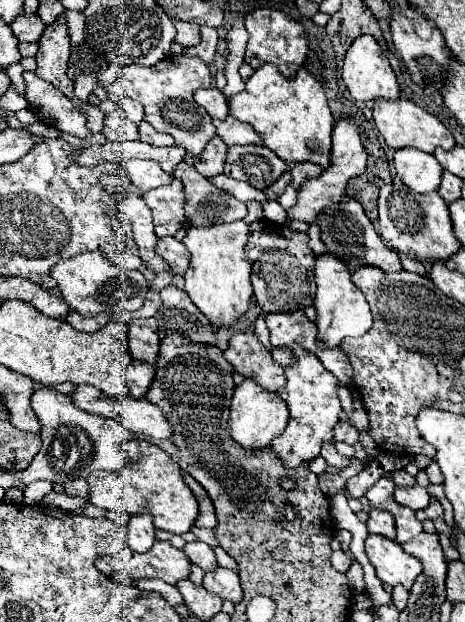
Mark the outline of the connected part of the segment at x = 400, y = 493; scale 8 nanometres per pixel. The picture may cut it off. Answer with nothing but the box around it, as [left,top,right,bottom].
[394,485,430,511]

